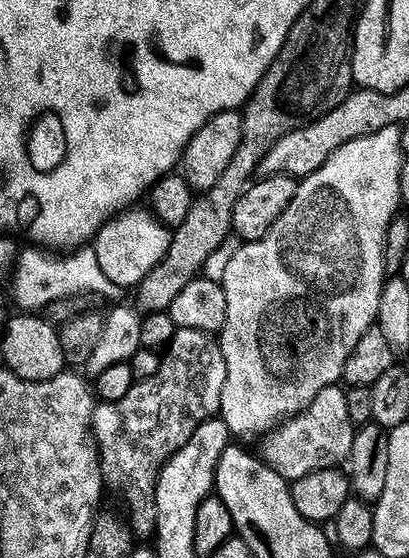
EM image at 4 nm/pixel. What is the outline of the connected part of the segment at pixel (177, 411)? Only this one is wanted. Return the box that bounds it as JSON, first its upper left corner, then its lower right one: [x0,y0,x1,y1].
[91,328,225,538]

